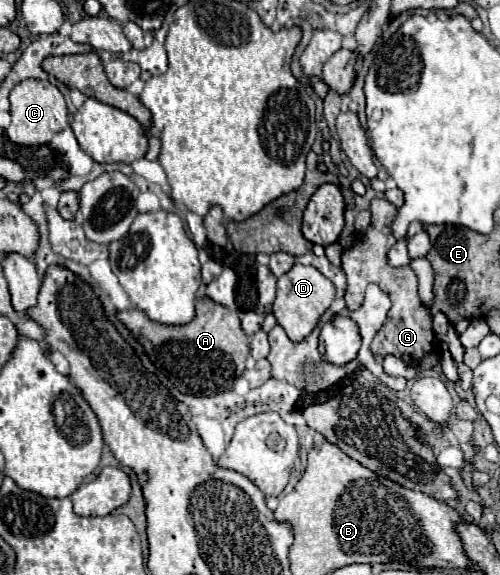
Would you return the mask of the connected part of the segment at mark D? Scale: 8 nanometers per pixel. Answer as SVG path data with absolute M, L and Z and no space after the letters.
M294 264L292 270L288 270L284 276L278 278L276 300L272 304L272 312L278 324L286 330L288 338L292 342L300 342L316 328L320 316L328 310L334 296L336 296L336 288L322 272L318 272L314 266Z

